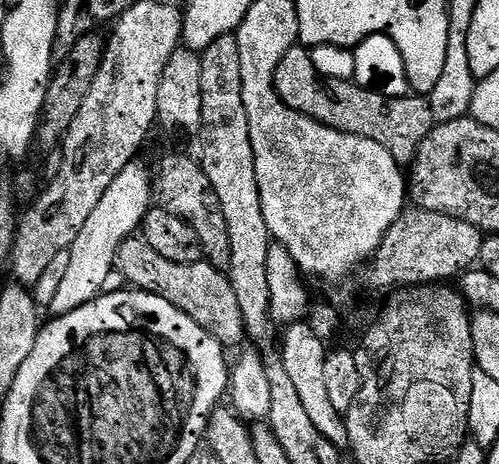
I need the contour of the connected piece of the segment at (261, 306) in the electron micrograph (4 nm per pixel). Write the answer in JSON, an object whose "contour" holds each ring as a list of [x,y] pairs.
{"contour":[[[235,34],[220,37],[218,41],[214,41],[214,45],[210,45],[200,55],[202,61],[202,121],[200,122],[200,131],[204,135],[204,159],[202,158],[202,166],[206,177],[210,177],[210,185],[214,185],[214,193],[218,193],[218,201],[222,205],[222,217],[226,217],[226,229],[230,232],[230,265],[226,268],[228,279],[234,285],[234,293],[238,293],[238,307],[242,309],[244,321],[244,333],[249,340],[253,339],[257,343],[255,346],[272,347],[278,343],[278,327],[272,322],[272,309],[270,305],[270,277],[266,271],[266,261],[270,257],[270,249],[274,246],[274,240],[268,226],[266,225],[266,217],[262,213],[262,197],[258,189],[258,173],[254,169],[254,145],[250,143],[250,117],[246,117],[246,105],[242,101],[242,56],[238,53],[238,41]]]}

